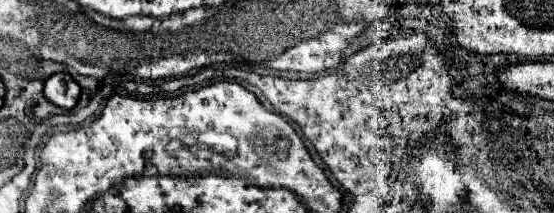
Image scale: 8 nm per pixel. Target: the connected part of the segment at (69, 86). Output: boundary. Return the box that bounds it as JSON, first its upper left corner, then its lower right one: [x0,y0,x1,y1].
[45,73,79,109]

